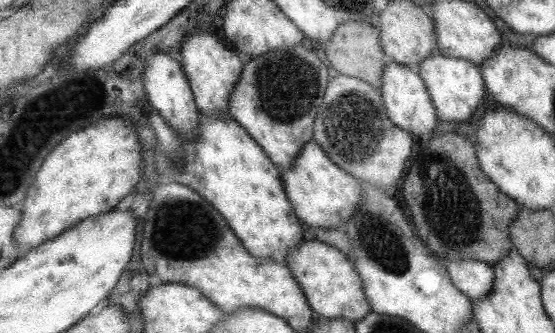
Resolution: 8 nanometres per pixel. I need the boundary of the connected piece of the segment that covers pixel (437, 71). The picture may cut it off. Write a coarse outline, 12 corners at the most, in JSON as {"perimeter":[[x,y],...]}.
{"perimeter":[[436,52],[418,64],[446,130],[484,102],[469,61]]}

